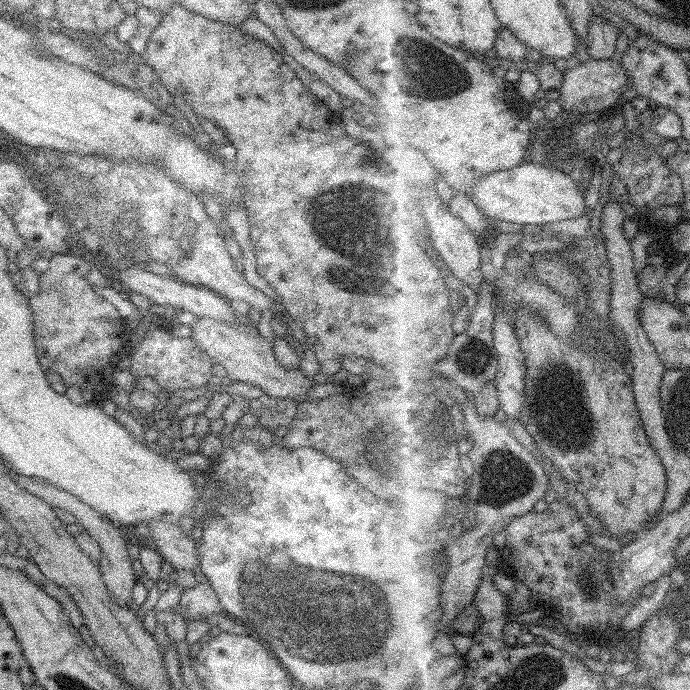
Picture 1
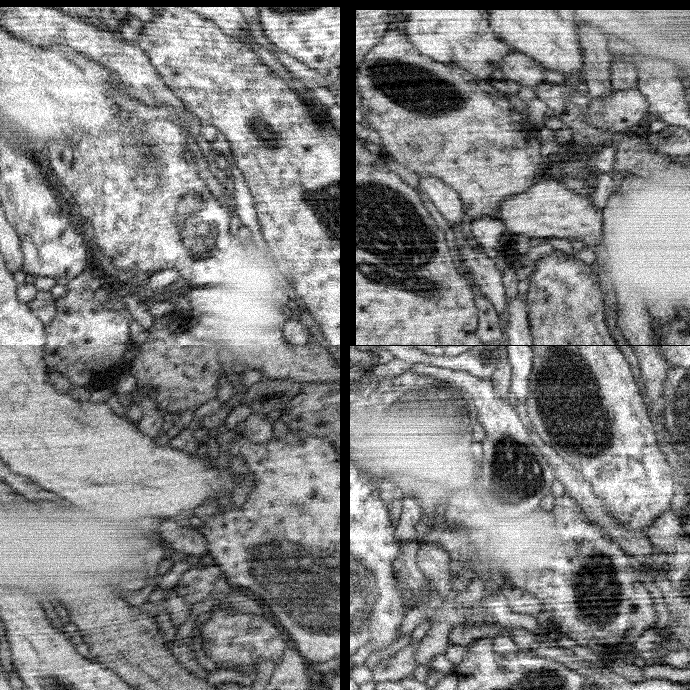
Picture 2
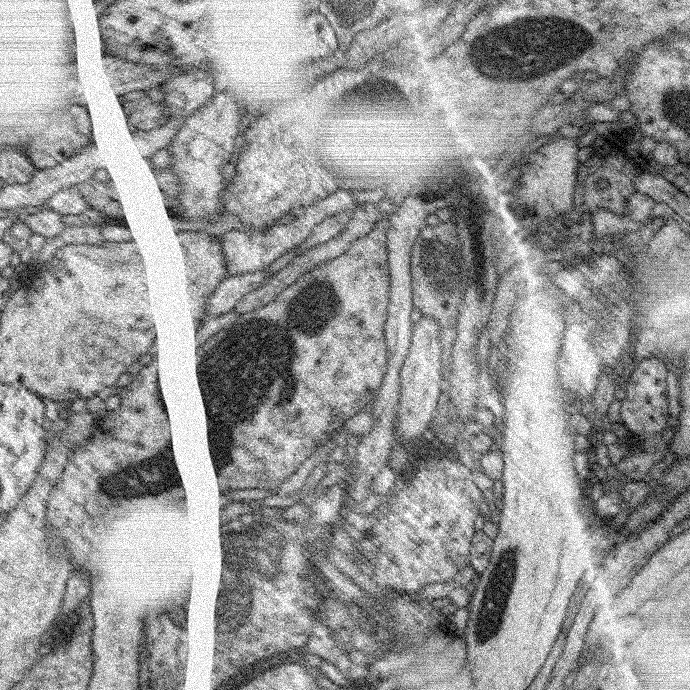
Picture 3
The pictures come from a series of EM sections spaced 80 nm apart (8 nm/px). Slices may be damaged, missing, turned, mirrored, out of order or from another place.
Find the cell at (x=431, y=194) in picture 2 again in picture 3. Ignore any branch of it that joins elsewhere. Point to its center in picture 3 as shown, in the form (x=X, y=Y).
(x=233, y=287)

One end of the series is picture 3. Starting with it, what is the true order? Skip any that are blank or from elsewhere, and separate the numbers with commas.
3, 2, 1

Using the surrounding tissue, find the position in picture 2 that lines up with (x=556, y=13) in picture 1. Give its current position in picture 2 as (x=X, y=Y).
(x=570, y=39)

